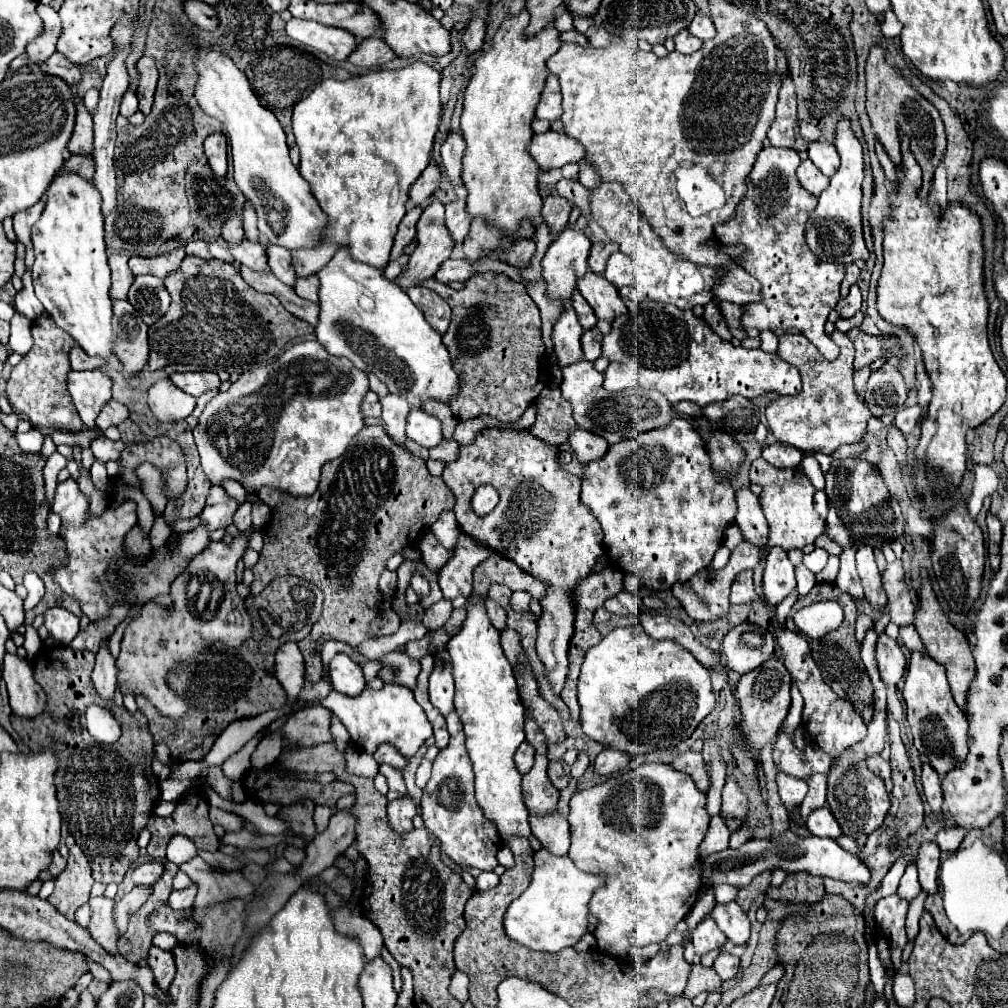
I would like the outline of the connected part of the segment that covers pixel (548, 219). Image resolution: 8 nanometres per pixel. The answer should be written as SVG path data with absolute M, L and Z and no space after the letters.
M548 196L548 198L544 198L542 208L544 208L542 210L544 222L552 228L554 234L560 234L568 224L568 218L570 218L570 212L572 212L574 204L566 198L560 198L560 196L556 196L556 198Z

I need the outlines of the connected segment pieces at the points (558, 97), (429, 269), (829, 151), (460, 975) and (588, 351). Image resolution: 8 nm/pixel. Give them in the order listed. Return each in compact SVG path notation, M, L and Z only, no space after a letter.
M554 74L548 76L536 116L542 120L550 120L550 122L560 120L560 116L562 116L562 94L558 90L558 78Z
M434 200L418 220L418 242L410 254L408 268L394 280L404 292L412 286L420 286L422 280L428 280L436 274L438 266L450 258L454 240L444 226L444 204Z
M814 142L808 146L808 156L810 160L818 166L818 170L824 176L834 176L838 166L840 166L840 156L836 152L836 148L830 142Z
M457 969L452 976L449 991L458 1001L464 1003L469 999L469 983L468 975Z
M594 326L590 330L586 330L582 334L582 350L584 350L584 360L594 362L600 356L600 348L602 348L602 334L600 330Z

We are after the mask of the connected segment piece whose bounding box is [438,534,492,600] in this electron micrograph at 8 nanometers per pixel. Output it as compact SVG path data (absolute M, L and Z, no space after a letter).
M460 534L454 558L442 568L438 580L444 598L454 600L456 596L468 598L472 592L472 570L488 558L492 552L474 542L468 534Z

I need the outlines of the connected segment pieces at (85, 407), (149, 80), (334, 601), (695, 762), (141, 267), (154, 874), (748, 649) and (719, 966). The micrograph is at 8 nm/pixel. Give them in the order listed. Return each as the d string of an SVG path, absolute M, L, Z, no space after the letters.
M102 368L90 372L70 372L68 390L76 402L76 410L88 428L94 428L94 420L102 406L112 398L112 378Z
M142 56L138 60L138 72L140 72L140 84L138 84L138 100L140 100L140 110L144 114L150 112L152 102L154 102L154 90L158 82L158 70L156 62L150 56Z
M382 424L364 426L354 436L342 458L336 458L322 466L320 484L312 496L292 496L270 486L262 486L256 494L272 508L272 516L262 530L264 546L260 560L254 566L254 582L250 586L252 596L258 596L274 578L286 574L298 576L318 586L324 594L324 610L320 620L312 626L312 632L302 642L298 642L306 662L304 678L312 683L319 682L323 673L323 663L316 644L322 638L328 638L358 646L368 638L368 624L378 614L378 578L384 572L386 560L392 554L400 552L404 546L412 546L420 538L420 532L428 530L444 510L452 510L456 502L452 490L444 484L444 480L430 476L422 458L392 442Z
M688 750L688 752L680 754L680 756L676 756L674 762L672 762L672 766L674 766L676 770L682 770L682 772L690 774L690 776L694 778L696 786L698 786L702 792L706 792L706 790L710 788L710 776L706 774L706 772L708 772L708 770L706 770L706 762L704 762L704 758L702 758L700 752Z
M178 246L176 250L172 250L168 254L154 256L154 258L132 256L130 258L130 270L134 272L134 276L138 276L138 274L152 274L152 276L158 276L158 278L166 278L172 270L176 270L180 266L184 256L186 256L184 246Z
M148 862L148 864L136 866L132 872L132 878L134 878L134 884L138 886L150 886L150 884L156 884L162 874L164 874L162 862Z
M744 622L730 630L722 642L726 666L738 674L758 668L774 654L774 636L756 624Z
M720 952L720 956L716 958L714 962L714 970L724 978L724 980L730 980L738 974L740 970L740 958L728 954L728 952Z

